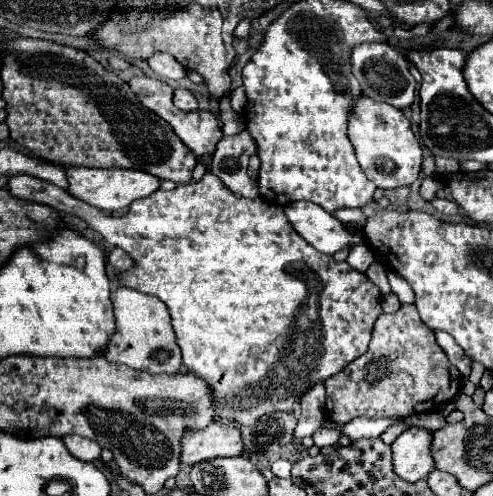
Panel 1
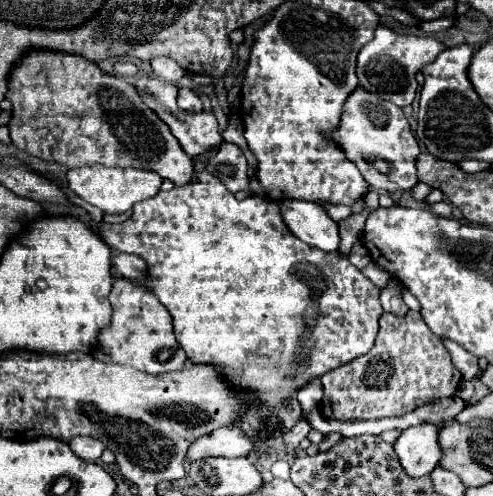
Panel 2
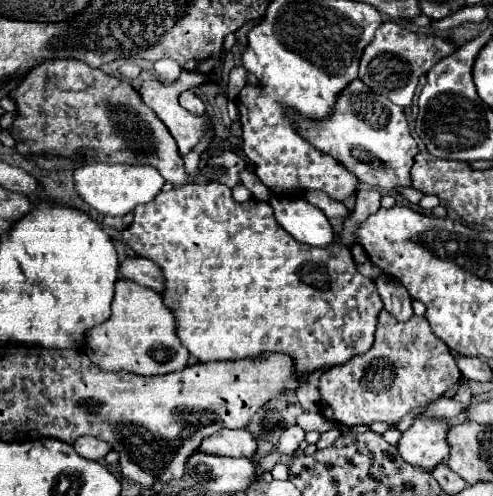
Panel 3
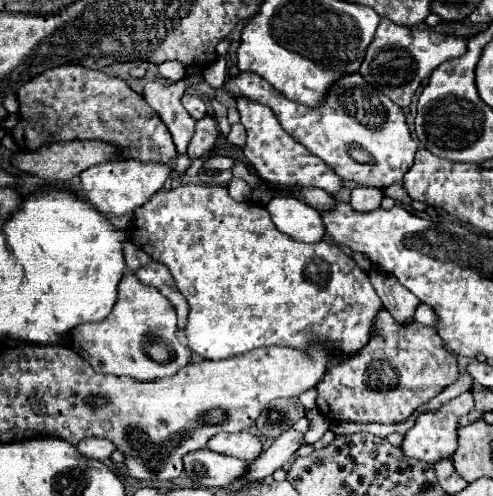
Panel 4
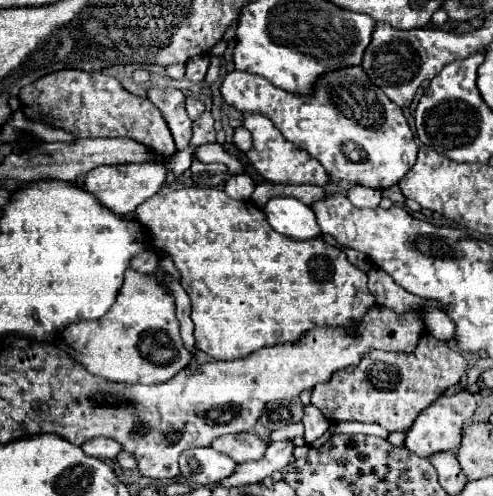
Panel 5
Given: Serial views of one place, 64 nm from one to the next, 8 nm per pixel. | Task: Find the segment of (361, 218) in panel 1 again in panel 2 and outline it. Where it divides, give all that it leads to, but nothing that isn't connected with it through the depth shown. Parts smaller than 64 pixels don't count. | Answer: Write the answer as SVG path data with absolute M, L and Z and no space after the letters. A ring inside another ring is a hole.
M324 206L324 208L328 212L328 216L332 220L336 220L336 222L340 222L340 220L344 220L344 218L348 218L352 214L350 206Z

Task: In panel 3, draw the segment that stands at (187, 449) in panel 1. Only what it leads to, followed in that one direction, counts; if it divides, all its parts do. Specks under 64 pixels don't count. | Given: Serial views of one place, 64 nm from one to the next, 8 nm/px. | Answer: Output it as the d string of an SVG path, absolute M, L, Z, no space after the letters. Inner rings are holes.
M246 428L240 430L220 430L202 440L196 452L216 454L216 456L246 456L250 458L256 452L256 440Z

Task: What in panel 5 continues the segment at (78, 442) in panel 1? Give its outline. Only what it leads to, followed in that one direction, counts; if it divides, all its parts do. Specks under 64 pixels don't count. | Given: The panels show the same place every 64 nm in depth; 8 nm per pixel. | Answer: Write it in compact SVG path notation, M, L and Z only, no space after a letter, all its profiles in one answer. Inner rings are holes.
M92 438L92 440L84 442L80 448L84 448L84 452L88 456L96 456L100 460L114 460L118 456L118 452L122 452L120 444L116 444L114 440L108 440L108 438Z

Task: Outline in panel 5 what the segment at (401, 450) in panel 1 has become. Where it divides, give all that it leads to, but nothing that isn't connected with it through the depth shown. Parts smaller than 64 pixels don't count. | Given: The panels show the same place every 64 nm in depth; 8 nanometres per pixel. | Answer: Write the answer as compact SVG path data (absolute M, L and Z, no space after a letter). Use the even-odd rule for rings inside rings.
M460 392L456 396L442 396L438 398L434 404L430 404L424 412L420 412L420 416L414 420L412 428L406 432L406 440L404 446L422 456L422 458L430 458L436 452L450 452L456 450L460 446L460 432L462 432L462 424L472 418L476 410L476 400L470 392Z

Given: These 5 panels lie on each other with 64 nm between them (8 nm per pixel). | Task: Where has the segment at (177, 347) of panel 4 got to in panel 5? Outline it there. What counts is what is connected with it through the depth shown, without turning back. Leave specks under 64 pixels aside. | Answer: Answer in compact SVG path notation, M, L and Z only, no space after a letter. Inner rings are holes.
M126 270L122 290L110 312L102 320L86 320L68 326L62 332L58 346L68 350L70 356L82 362L94 376L138 384L166 382L186 368L192 358L180 338L172 296L168 296L150 274L134 270Z

